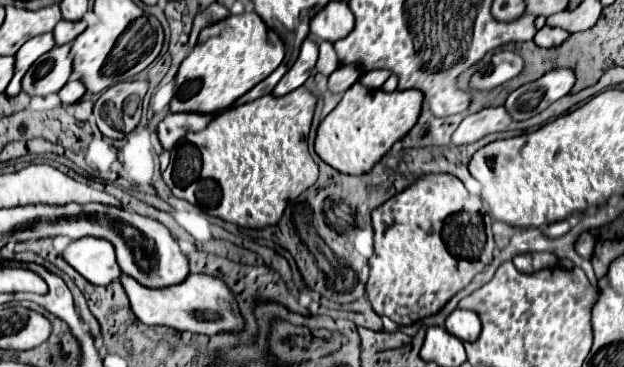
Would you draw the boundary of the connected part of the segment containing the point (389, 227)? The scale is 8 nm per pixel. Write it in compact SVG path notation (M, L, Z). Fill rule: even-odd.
M448 173L430 175L418 179L410 189L388 199L384 205L372 211L374 223L374 255L370 257L370 277L366 283L366 295L372 309L380 317L392 319L396 325L412 325L422 317L438 313L460 289L464 289L476 273L480 273L492 261L494 241L488 235L482 217L482 203L472 197L460 179Z

